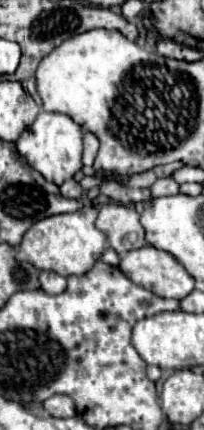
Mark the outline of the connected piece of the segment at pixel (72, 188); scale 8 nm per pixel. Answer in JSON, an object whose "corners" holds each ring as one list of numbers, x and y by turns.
{"corners":[[68,179,68,181,64,181,64,183,60,185,60,193,62,193,66,199,80,199,82,187,78,185,78,181]]}

